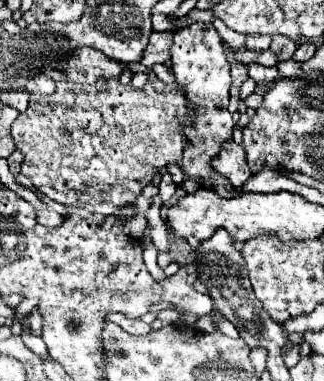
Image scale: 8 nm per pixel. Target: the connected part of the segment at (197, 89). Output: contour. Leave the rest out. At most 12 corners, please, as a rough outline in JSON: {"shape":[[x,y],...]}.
{"shape":[[214,25],[174,33],[184,175],[230,199],[212,157],[232,139],[230,63]]}

